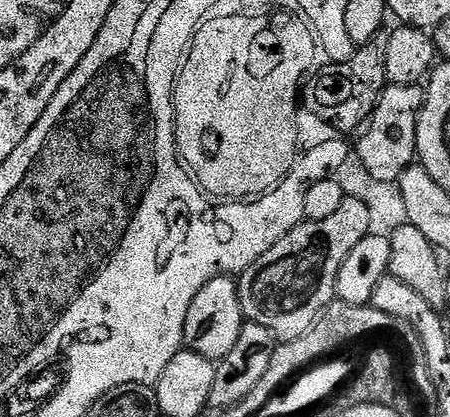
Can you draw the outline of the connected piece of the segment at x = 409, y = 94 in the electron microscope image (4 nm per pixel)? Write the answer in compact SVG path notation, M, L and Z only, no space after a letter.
M387 85L379 96L370 115L361 131L362 139L356 142L356 152L363 161L363 168L372 176L373 180L380 182L397 183L409 166L415 165L418 145L416 132L418 131L418 117L426 99L426 91L421 85L391 86Z

